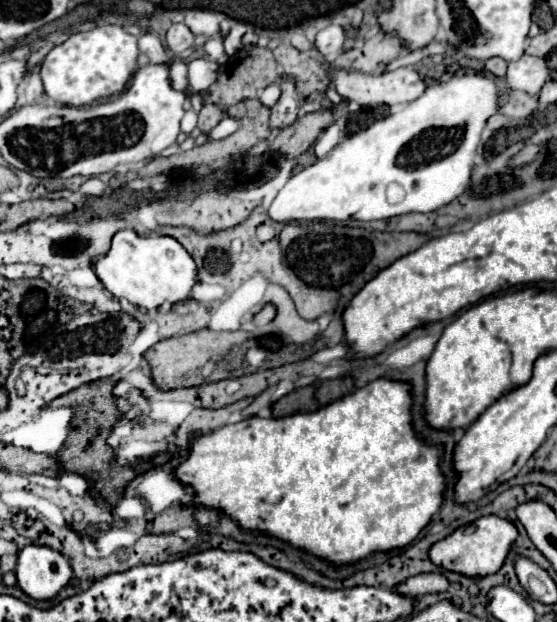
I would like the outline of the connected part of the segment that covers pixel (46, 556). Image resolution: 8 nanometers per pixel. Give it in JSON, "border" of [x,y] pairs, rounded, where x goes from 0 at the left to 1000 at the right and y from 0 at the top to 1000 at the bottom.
{"border":[[[50,875],[32,891],[29,929],[54,961],[93,965],[129,932],[129,913],[108,887]]]}

